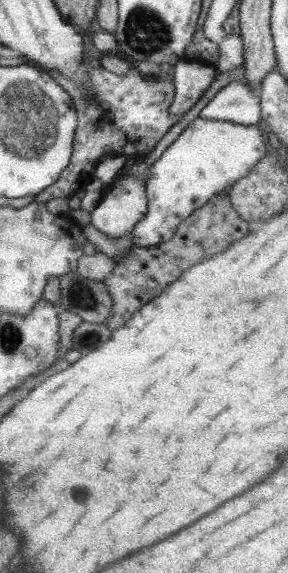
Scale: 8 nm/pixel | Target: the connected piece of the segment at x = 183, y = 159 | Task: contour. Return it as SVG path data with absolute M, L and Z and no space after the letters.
M199 116L192 119L151 166L149 182L146 185L147 212L131 231L129 237L133 238L133 244L148 248L171 239L177 226L195 209L207 204L215 194L231 189L237 180L251 172L251 168L255 167L265 154L267 148L263 136L255 125L237 125L228 121L201 119Z

